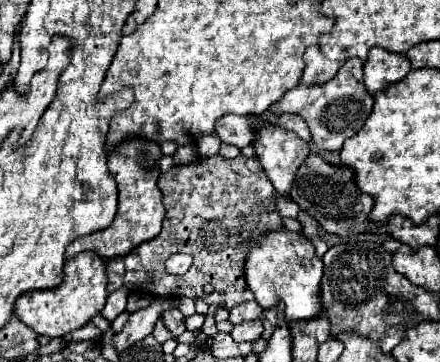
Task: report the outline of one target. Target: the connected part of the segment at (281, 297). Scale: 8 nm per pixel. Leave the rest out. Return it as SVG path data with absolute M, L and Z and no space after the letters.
M271 231L265 237L259 237L251 243L249 255L245 259L245 277L251 287L255 301L263 309L273 309L279 303L285 305L285 319L291 321L307 321L315 319L323 311L321 303L321 283L323 261L315 255L315 247L301 233L293 231Z

